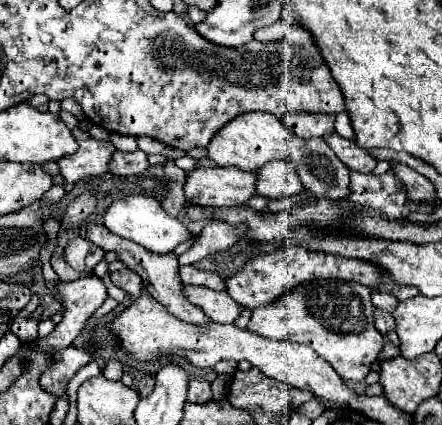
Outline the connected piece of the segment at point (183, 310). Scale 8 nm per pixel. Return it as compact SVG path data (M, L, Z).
M98 220L88 222L86 236L88 236L90 242L102 246L106 252L108 252L108 250L118 252L118 254L120 254L120 260L122 260L130 270L134 270L134 272L140 274L140 278L142 278L142 282L146 284L150 296L152 296L156 302L160 302L162 306L166 306L166 310L168 310L172 316L176 316L176 318L180 318L180 320L184 320L184 322L188 322L188 324L196 324L196 326L212 324L212 320L206 316L206 312L202 312L202 308L194 308L194 304L190 304L190 302L186 300L186 296L182 296L184 284L182 284L180 276L178 276L178 258L176 258L176 254L172 254L172 252L170 252L170 254L154 254L154 252L148 252L146 248L142 248L142 246L130 242L130 240L122 240L120 236L114 236L114 234L108 232L108 228L106 228L102 222L98 222Z

